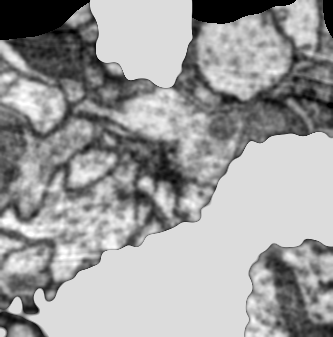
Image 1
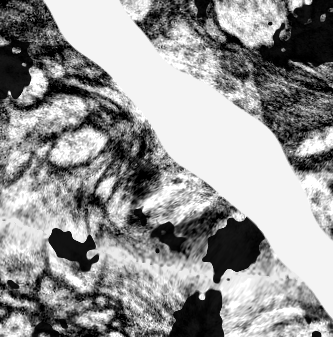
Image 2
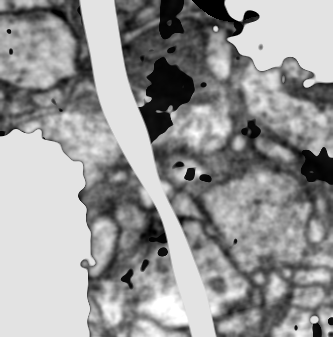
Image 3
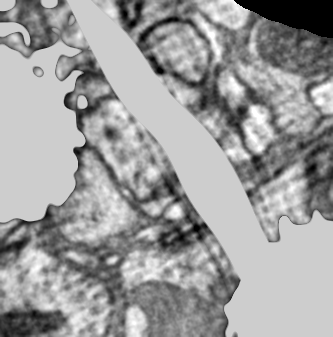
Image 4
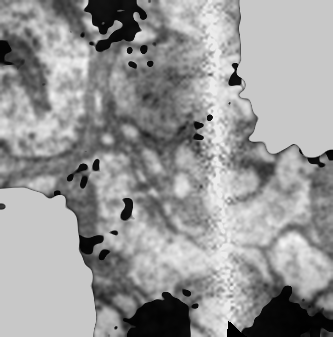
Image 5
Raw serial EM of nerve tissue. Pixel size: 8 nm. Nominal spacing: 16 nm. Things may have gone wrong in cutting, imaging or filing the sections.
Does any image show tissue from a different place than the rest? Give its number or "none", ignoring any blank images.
none

